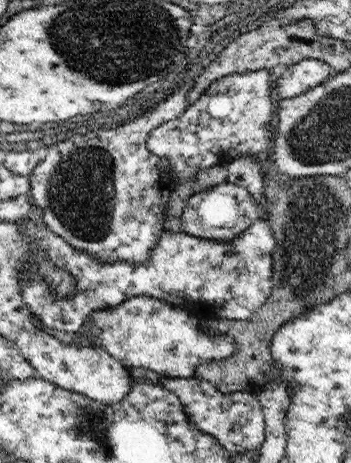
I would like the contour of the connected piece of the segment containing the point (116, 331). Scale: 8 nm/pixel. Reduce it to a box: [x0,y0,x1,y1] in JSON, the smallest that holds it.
[83,296,235,378]

